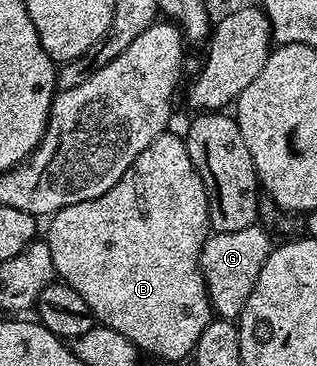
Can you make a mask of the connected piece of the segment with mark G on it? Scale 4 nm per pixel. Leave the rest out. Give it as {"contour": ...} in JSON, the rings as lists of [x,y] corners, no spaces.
{"contour":[[[259,226],[246,230],[212,232],[209,235],[200,255],[200,269],[204,272],[212,311],[217,317],[231,321],[240,317],[246,306],[246,298],[250,298],[250,290],[254,290],[254,282],[258,282],[258,274],[262,274],[262,266],[266,266],[266,258],[273,247],[273,237]]]}

